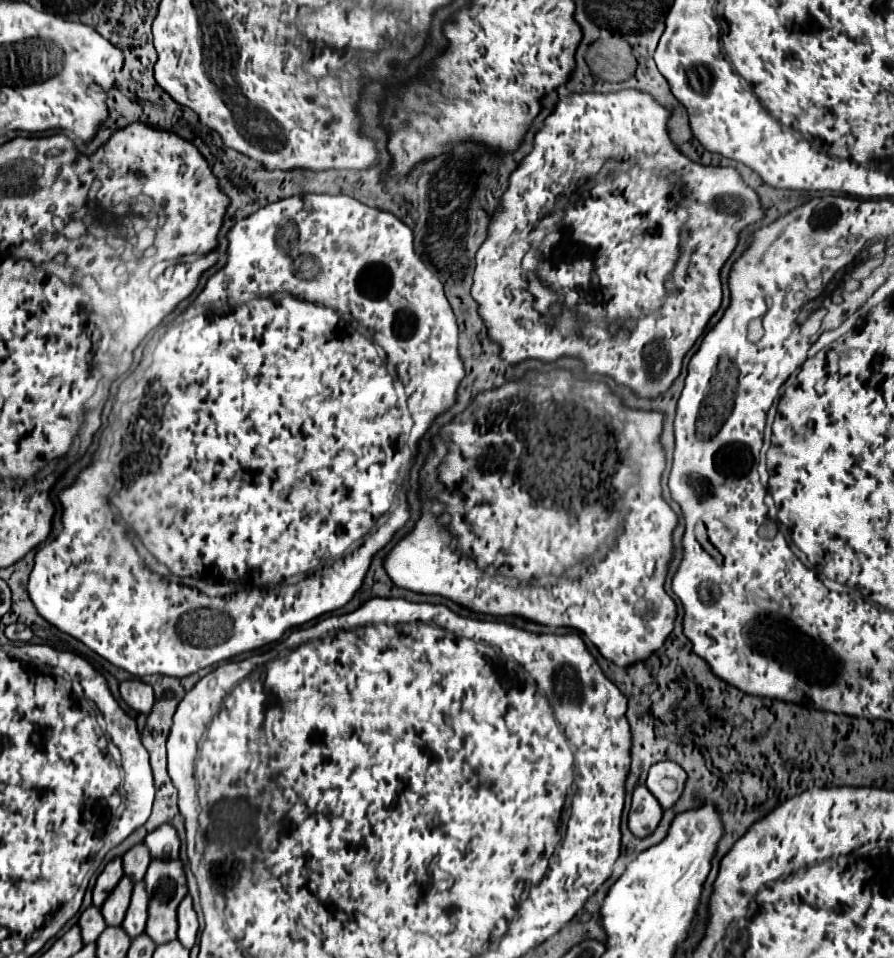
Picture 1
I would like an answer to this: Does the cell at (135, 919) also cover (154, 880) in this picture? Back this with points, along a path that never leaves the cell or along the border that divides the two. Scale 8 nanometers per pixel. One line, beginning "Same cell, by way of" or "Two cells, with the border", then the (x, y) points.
Two cells, with the border (144, 882), (146, 892), (149, 898), (148, 919), (146, 922), (145, 932)

